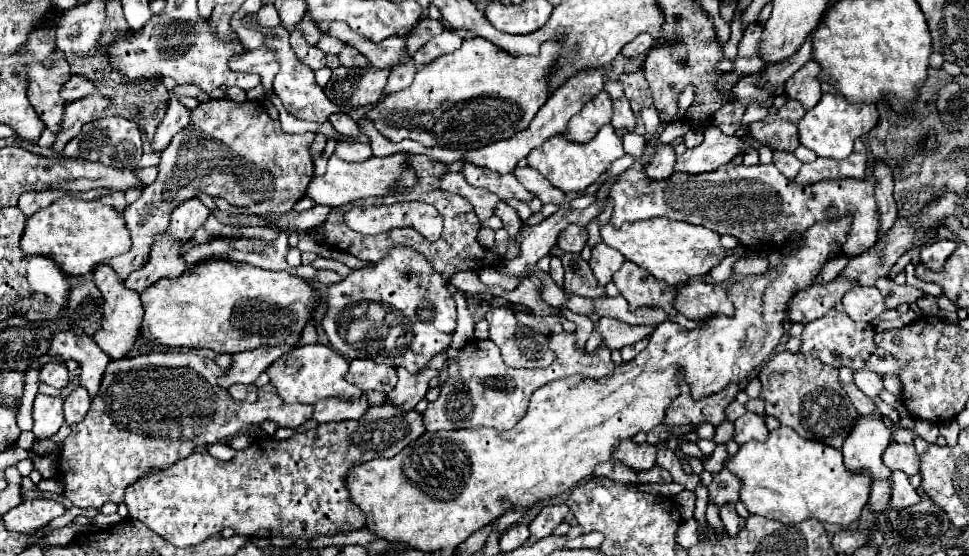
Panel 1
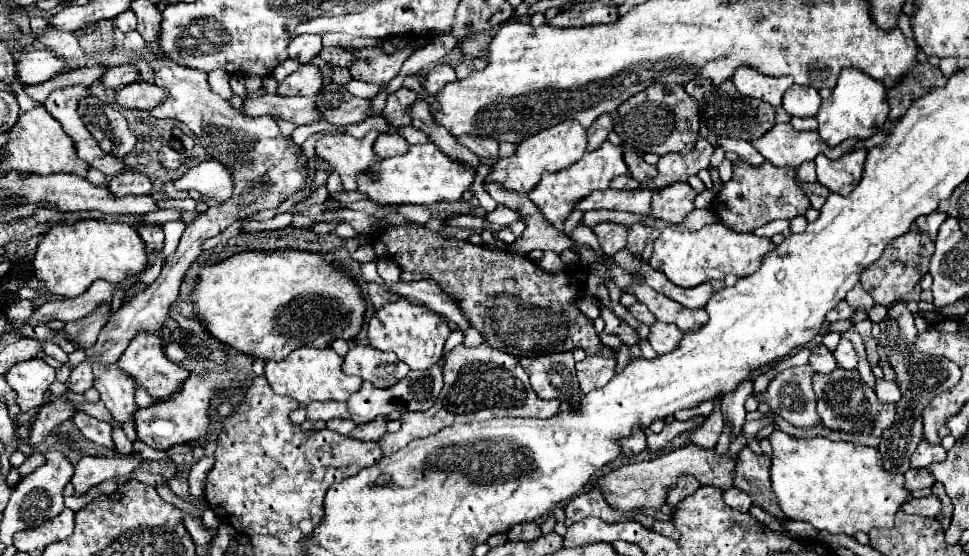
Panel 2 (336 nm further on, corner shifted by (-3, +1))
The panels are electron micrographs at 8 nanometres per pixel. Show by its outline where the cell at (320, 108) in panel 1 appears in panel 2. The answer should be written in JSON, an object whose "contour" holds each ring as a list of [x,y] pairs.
{"contour":[[[370,131],[360,141],[352,135],[340,133],[340,135],[320,135],[316,141],[316,155],[324,159],[334,173],[340,175],[342,185],[346,191],[356,191],[358,187],[358,171],[366,171],[370,163],[378,161],[378,157],[372,151],[372,145],[378,137],[378,131]]]}

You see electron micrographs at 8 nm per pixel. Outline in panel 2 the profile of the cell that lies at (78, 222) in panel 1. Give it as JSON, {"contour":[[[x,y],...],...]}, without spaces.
{"contour":[[[82,219],[72,225],[56,225],[40,237],[34,255],[34,275],[52,295],[78,297],[96,279],[118,283],[132,271],[146,267],[146,247],[132,225],[108,223],[104,219]]]}

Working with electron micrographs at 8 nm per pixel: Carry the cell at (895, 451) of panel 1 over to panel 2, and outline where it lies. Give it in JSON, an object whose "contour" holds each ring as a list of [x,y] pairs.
{"contour":[[[922,441],[910,457],[910,467],[928,467],[930,463],[942,461],[944,457],[946,457],[946,451],[942,445],[932,445],[928,441]]]}

